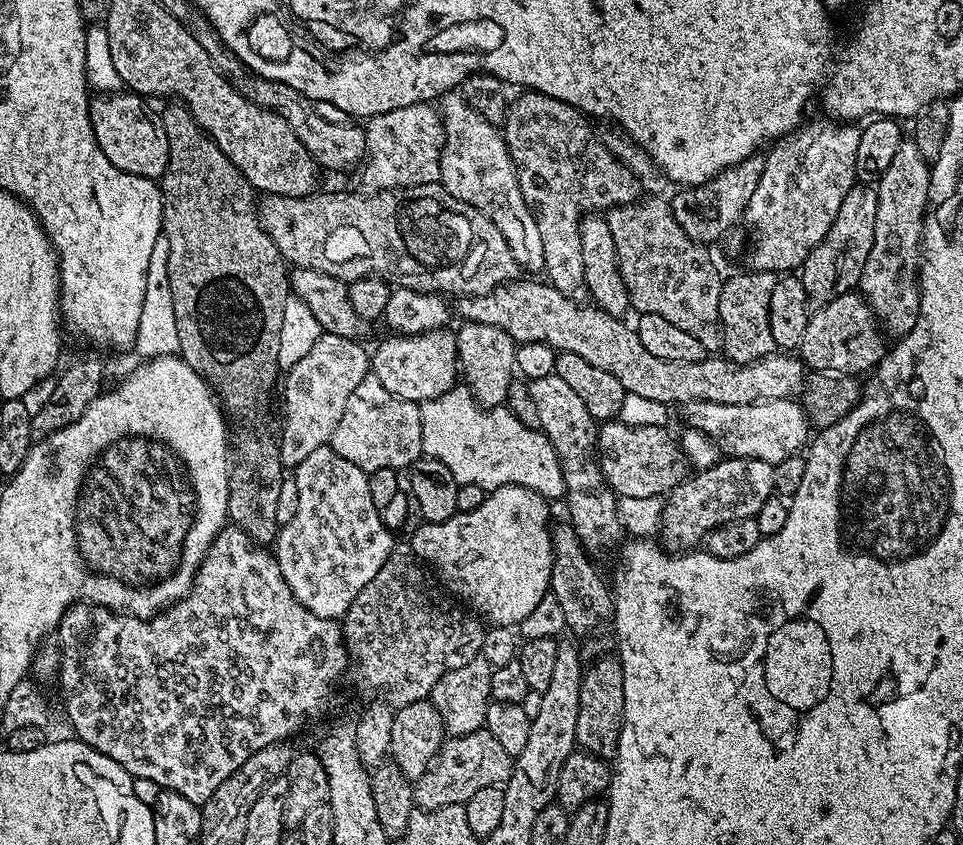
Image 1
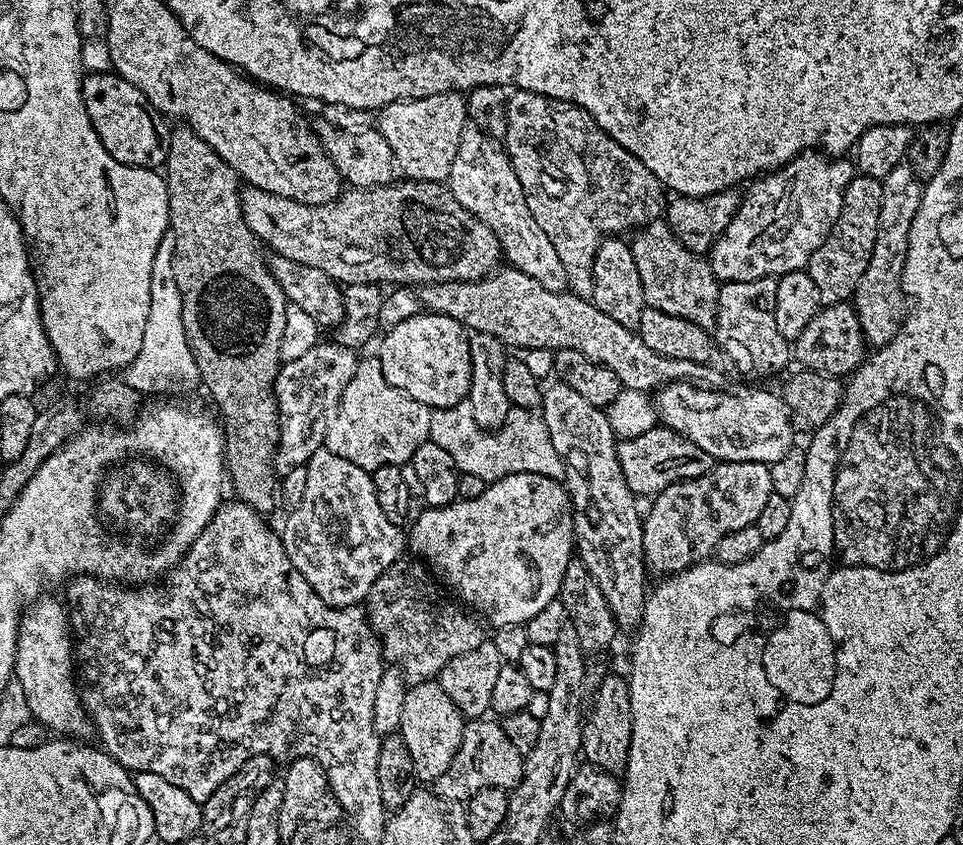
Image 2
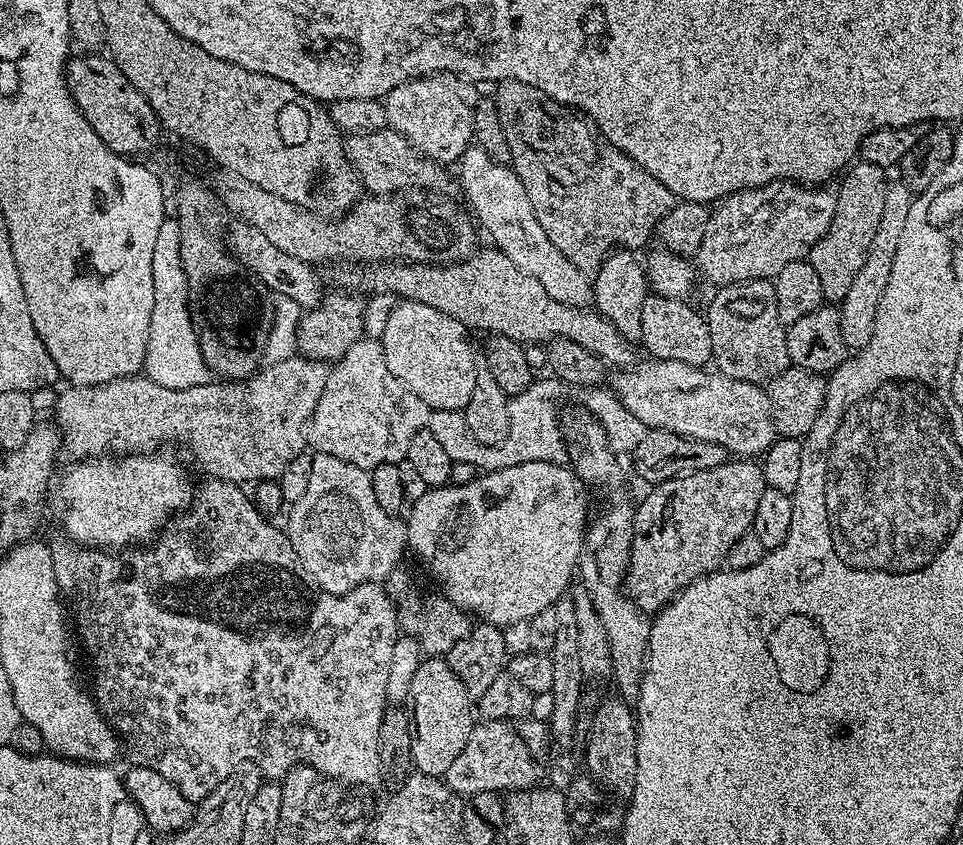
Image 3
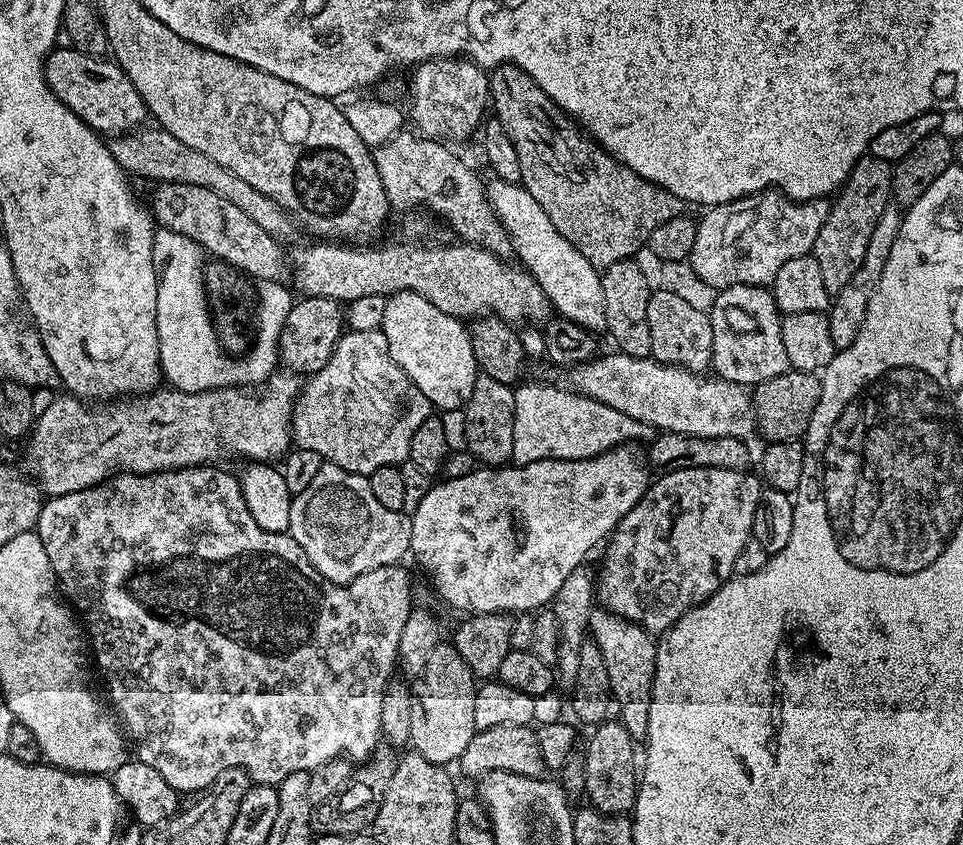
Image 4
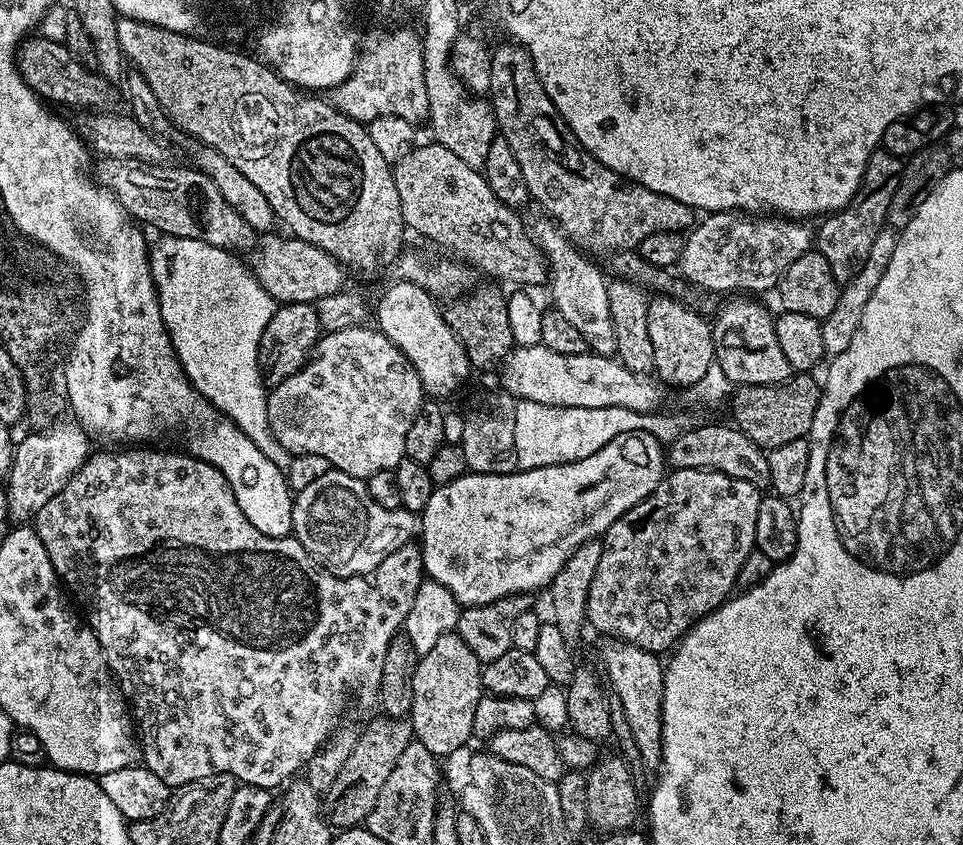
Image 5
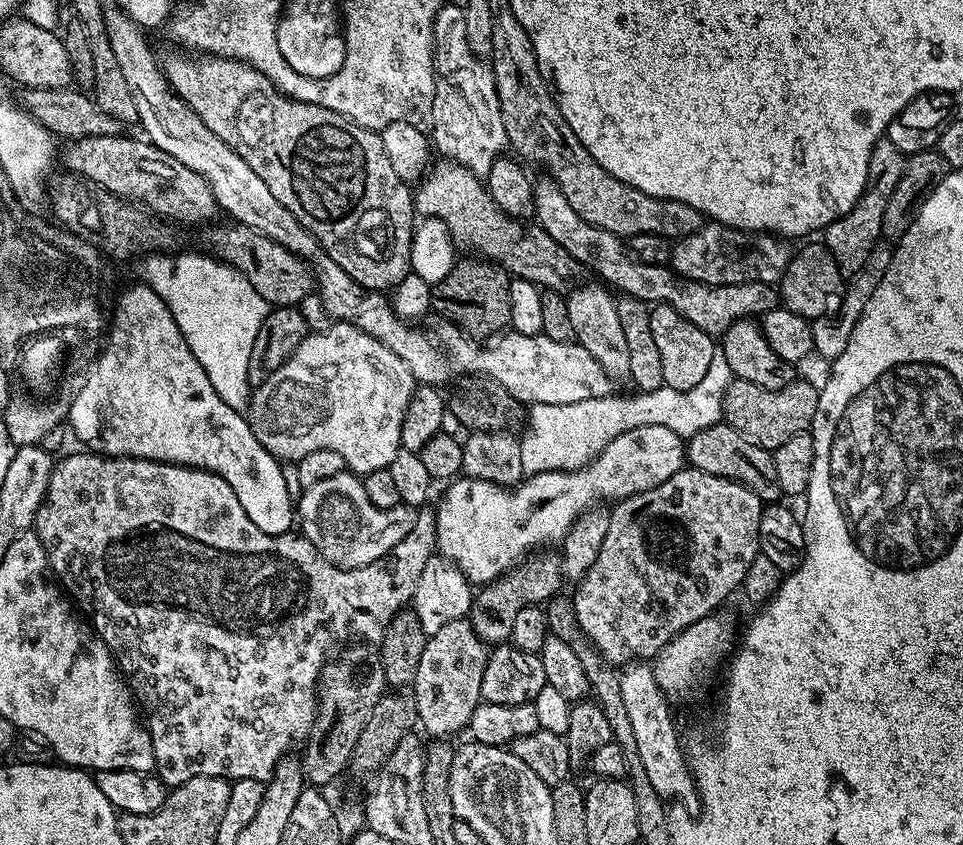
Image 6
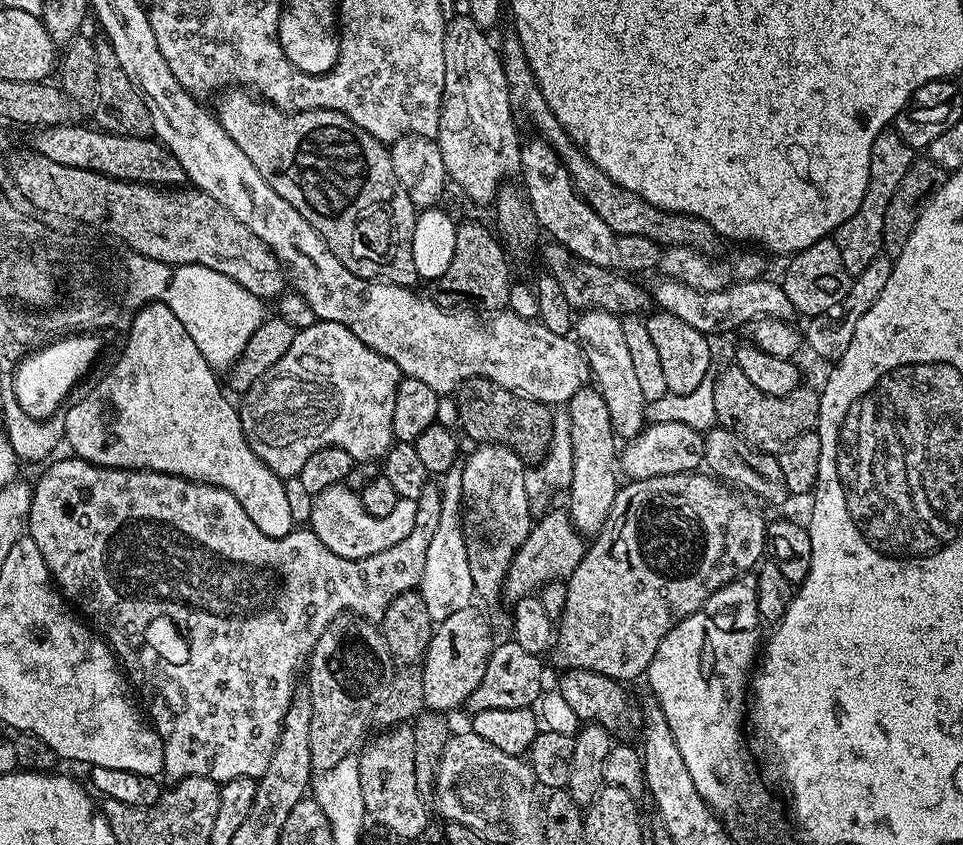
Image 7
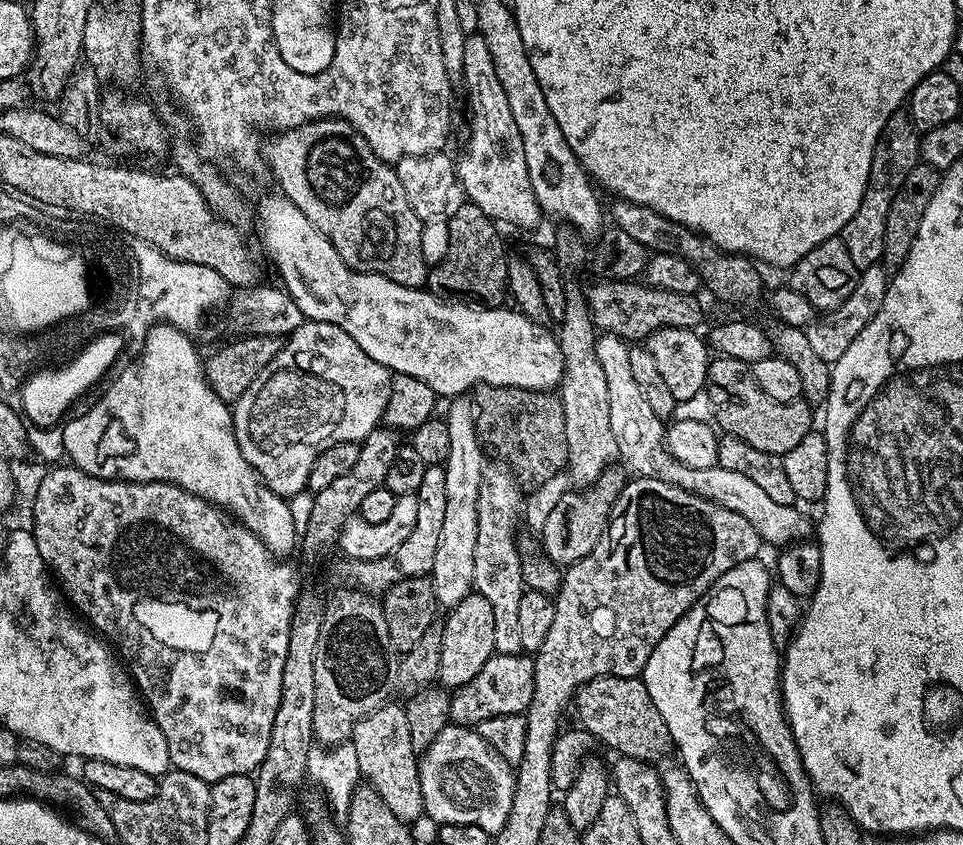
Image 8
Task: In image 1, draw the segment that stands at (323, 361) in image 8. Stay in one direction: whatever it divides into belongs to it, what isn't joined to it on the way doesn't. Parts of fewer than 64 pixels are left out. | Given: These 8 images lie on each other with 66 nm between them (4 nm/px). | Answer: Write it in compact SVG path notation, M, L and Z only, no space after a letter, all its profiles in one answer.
M369 374L358 384L358 390L350 394L350 402L346 402L342 422L338 422L330 446L346 462L354 462L354 466L366 473L383 468L407 468L424 451L420 404L390 394L376 376Z

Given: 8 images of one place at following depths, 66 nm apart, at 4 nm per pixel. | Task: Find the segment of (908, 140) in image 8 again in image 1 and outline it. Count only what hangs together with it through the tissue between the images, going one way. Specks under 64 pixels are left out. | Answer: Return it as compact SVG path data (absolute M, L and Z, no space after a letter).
M857 182L846 198L842 198L838 218L834 218L830 230L826 230L826 238L814 246L802 265L802 279L813 309L834 302L834 298L853 291L859 285L866 258L870 258L870 246L874 246L874 218L877 214L878 194L875 187Z

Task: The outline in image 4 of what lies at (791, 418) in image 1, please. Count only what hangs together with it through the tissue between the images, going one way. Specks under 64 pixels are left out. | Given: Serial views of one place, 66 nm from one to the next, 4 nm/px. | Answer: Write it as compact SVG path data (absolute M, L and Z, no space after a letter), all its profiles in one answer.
M619 350L613 353L613 356L601 355L575 365L571 369L571 387L583 396L594 398L606 406L614 406L614 410L660 432L704 438L729 436L744 440L751 432L757 431L756 410L745 385L732 384L719 378L707 380L707 375L660 364L643 356L627 356Z

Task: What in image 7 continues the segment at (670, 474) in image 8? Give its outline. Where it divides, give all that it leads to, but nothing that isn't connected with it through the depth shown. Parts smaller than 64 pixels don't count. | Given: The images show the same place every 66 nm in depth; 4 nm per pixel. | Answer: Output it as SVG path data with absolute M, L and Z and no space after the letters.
M584 310L575 317L574 336L578 341L580 349L584 352L584 359L588 361L588 370L600 397L606 402L612 431L616 433L621 441L631 442L644 431L646 419L644 420L644 409L646 403L642 396L641 387L638 386L638 374L634 370L634 362L630 358L630 350L626 347L626 334L622 334L620 325L621 317L614 316L609 312L597 312L595 310Z

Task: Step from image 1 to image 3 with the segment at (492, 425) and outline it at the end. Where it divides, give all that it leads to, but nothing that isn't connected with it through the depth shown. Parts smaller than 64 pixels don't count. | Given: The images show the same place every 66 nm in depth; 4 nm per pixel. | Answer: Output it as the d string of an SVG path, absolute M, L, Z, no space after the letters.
M547 379L541 384L540 381L533 383L532 387L527 388L522 394L511 397L512 425L503 444L499 446L479 444L466 426L463 411L433 411L430 416L430 427L434 438L438 438L439 444L446 449L446 454L450 454L452 461L470 462L478 470L504 468L508 463L557 463L561 459L560 455L565 455L566 452L564 437L560 435L558 407L556 408L561 385L555 379Z

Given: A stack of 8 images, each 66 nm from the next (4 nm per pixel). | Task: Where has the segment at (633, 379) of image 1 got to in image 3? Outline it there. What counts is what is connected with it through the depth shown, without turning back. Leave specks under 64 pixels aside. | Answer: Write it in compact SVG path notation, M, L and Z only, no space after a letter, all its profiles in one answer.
M488 246L485 252L477 251L473 259L462 264L381 262L375 266L364 266L352 270L343 287L360 294L388 292L401 301L422 302L431 309L450 314L469 330L477 328L483 334L505 336L525 346L568 338L578 342L578 346L586 346L586 350L604 361L605 365L617 364L617 369L624 370L633 363L633 345L622 338L622 334L618 334L604 316L591 307L576 308L550 298L550 294L542 290L542 282L538 282L538 278L530 278L530 274L518 270L506 254L492 246Z

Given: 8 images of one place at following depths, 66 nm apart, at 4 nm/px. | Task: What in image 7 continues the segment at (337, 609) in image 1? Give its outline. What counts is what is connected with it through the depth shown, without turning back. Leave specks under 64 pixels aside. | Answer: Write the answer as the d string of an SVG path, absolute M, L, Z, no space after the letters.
M335 484L312 497L313 509L310 510L308 524L326 550L342 558L361 560L402 542L402 538L410 534L414 527L415 500L401 499L393 512L386 514L386 518L374 518L374 514L369 514L366 506L362 506L359 495L355 491L347 492L346 489L344 484Z

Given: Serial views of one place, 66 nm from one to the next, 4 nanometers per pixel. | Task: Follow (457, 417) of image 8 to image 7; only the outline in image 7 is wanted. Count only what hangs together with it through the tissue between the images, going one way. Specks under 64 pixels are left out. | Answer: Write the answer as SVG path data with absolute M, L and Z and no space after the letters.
M452 467L442 476L440 497L442 498L442 519L438 522L438 534L430 542L426 554L426 570L418 585L419 594L425 599L426 607L433 622L450 618L463 607L471 605L476 587L472 577L473 557L468 556L468 540L460 529L460 499L465 499L464 473L459 467Z

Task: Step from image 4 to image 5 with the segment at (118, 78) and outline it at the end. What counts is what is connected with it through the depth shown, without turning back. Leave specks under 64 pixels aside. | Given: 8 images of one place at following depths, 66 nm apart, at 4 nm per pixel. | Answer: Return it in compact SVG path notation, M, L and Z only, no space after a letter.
M32 34L19 45L18 63L25 82L31 86L37 96L56 104L69 104L72 110L100 110L111 98L109 81L89 65L81 64L74 54L59 39L47 40L44 36Z

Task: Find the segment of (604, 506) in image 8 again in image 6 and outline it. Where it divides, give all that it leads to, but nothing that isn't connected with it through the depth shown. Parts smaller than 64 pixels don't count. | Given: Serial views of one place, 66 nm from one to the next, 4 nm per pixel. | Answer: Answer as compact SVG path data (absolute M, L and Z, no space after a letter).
M536 554L524 561L511 572L504 573L499 580L481 587L472 602L470 621L478 638L488 646L499 646L511 641L514 617L526 606L540 606L561 591L560 583L565 583L561 571L561 557L554 554Z

